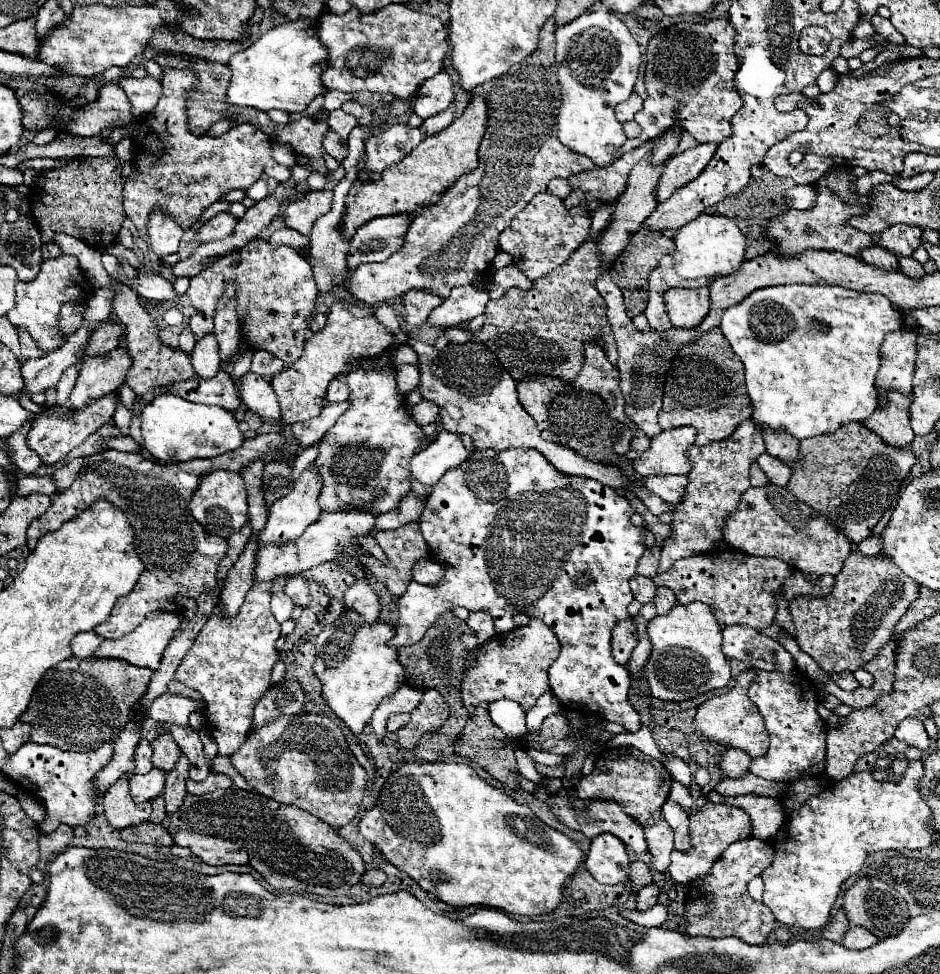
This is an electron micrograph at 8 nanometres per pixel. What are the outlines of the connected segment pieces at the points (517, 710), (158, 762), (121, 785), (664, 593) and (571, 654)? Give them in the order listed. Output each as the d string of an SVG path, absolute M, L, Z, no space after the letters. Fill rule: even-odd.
M503 698L489 703L489 715L493 723L511 739L519 739L528 733L526 713L516 701Z
M163 733L151 745L153 745L153 767L169 773L179 759L177 743L167 733Z
M123 777L103 795L103 811L111 827L125 829L147 823L151 815L151 803L133 803L129 795L129 779Z
M657 587L657 595L655 595L657 615L667 615L675 605L677 605L677 599L675 599L673 591L669 591L667 587Z
M477 449L473 451L463 467L453 467L451 471L447 471L447 475L443 475L439 479L439 483L431 489L429 497L427 497L427 505L419 517L419 525L421 525L421 533L423 539L427 541L429 547L429 555L431 559L439 561L439 565L443 565L445 575L443 575L443 583L439 583L439 587L431 587L431 585L421 585L411 581L407 591L403 593L403 597L399 599L399 619L397 619L397 635L391 639L391 645L401 647L401 645L413 645L417 643L427 629L435 623L435 617L439 617L443 611L453 611L457 607L465 607L468 611L487 611L493 615L493 623L495 623L495 633L507 633L515 629L513 617L517 613L525 613L529 617L541 619L559 639L561 643L561 655L557 657L557 661L551 665L549 669L549 683L551 683L551 691L553 695L561 701L561 705L569 707L569 709L581 709L583 713L599 713L601 717L605 717L607 721L619 723L623 725L629 733L635 733L641 729L641 719L639 713L633 709L633 705L627 699L627 691L631 685L631 677L625 665L615 663L613 655L611 655L611 629L615 627L617 621L623 621L629 617L627 613L627 605L633 601L633 593L629 589L629 579L635 575L637 569L637 561L641 559L643 551L647 549L643 543L643 533L647 531L647 527L635 527L631 523L631 515L635 513L633 505L619 495L613 487L609 485L601 485L599 481L587 479L587 477L571 477L571 475L563 475L559 473L539 451L535 449L507 449L507 451L495 451L495 449ZM579 575L589 575L591 583L587 587L575 587L573 579Z

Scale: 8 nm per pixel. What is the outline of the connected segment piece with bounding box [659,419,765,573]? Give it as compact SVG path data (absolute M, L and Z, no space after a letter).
M745 419L731 437L703 445L703 447L693 445L687 451L687 457L693 469L687 475L689 485L687 485L687 495L683 497L683 503L673 507L675 511L675 517L671 523L673 537L661 549L659 573L667 571L677 559L699 555L699 553L709 553L719 547L719 543L723 541L721 529L725 525L725 517L735 511L743 491L751 487L749 467L757 461L761 453L765 453L761 427L755 427L751 419Z

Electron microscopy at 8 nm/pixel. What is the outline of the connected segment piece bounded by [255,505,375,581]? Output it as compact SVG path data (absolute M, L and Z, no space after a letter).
M355 505L349 507L349 511L335 511L335 513L323 513L313 525L309 525L299 539L293 539L291 543L279 545L269 543L267 547L261 547L257 553L257 569L255 579L257 581L271 581L275 577L287 577L297 575L305 569L311 569L319 563L335 561L341 553L343 555L357 555L359 537L373 535L375 527L375 515L371 515L365 509L359 509Z

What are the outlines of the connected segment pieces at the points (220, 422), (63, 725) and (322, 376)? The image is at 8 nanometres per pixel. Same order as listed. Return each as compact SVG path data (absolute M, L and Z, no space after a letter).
M173 393L159 395L153 399L153 403L141 409L141 431L147 451L163 463L217 457L235 451L245 441L233 413L225 411L223 407L191 403Z
M71 657L67 661L61 661L57 667L49 669L41 677L41 681L37 683L37 691L31 697L29 709L19 719L27 721L33 727L31 741L39 745L55 745L59 749L69 749L69 751L91 751L91 749L101 747L103 743L113 743L115 737L123 731L125 723L131 717L131 709L145 695L151 675L153 675L151 669L131 665L123 659Z
M335 301L327 315L327 325L305 343L303 355L293 363L293 367L283 369L283 373L275 375L271 381L271 387L279 399L283 423L293 425L297 421L317 417L323 405L323 391L327 391L327 385L339 373L347 371L347 363L365 357L375 359L377 355L387 351L393 341L397 341L397 335L383 323L379 323L369 307L349 301Z

